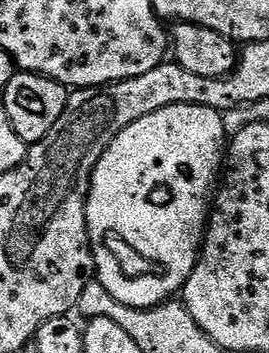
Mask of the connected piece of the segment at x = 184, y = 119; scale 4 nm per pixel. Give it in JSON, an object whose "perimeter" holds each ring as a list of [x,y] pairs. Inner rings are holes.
{"perimeter":[[[173,105],[144,119],[136,119],[104,151],[100,163],[90,180],[90,194],[86,200],[86,226],[91,242],[98,243],[113,235],[121,237],[127,250],[142,249],[143,262],[151,266],[166,265],[170,277],[166,281],[150,281],[150,289],[134,285],[138,297],[130,301],[133,309],[155,309],[185,290],[186,280],[192,275],[202,252],[206,227],[212,208],[212,198],[224,169],[224,154],[228,149],[228,134],[222,122],[222,113],[217,109],[196,107],[195,105]]]}

